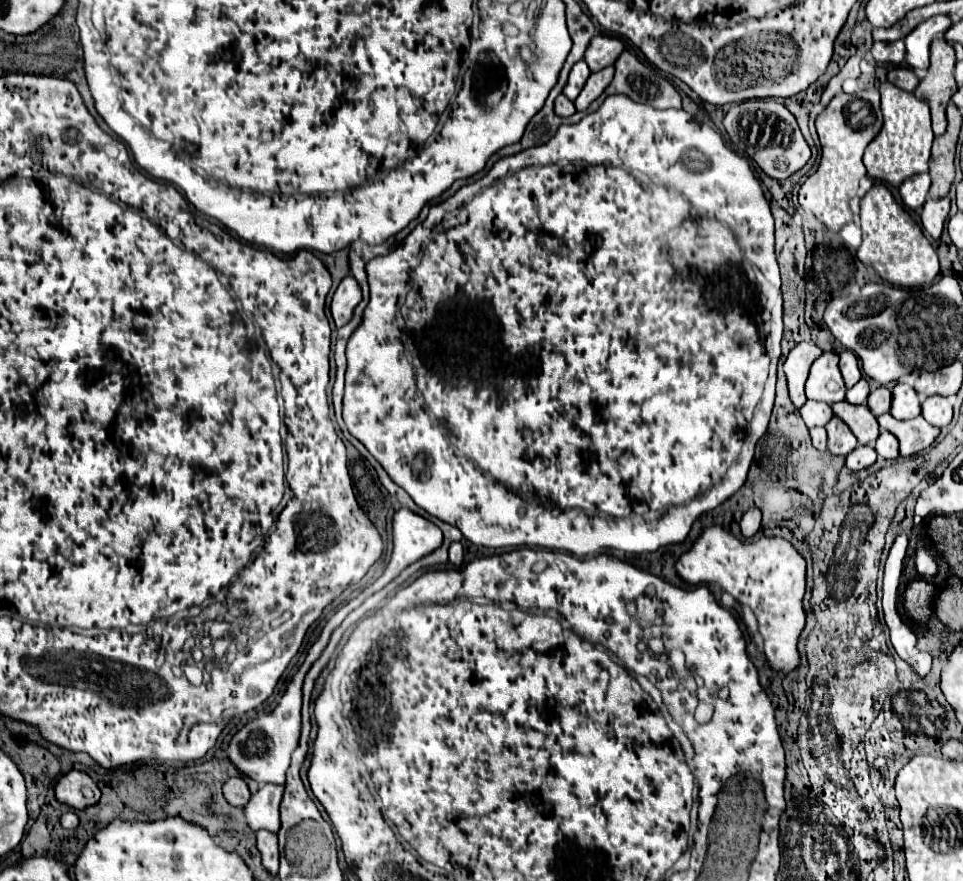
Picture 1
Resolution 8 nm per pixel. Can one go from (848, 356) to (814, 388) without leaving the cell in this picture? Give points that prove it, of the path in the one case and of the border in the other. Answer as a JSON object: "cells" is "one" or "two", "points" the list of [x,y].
{"cells":"two","points":[[838,353],[840,357],[839,369],[841,370],[842,378],[845,380],[845,387],[847,387],[848,390]]}

